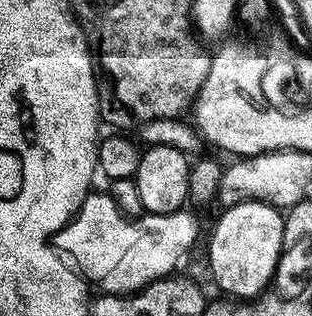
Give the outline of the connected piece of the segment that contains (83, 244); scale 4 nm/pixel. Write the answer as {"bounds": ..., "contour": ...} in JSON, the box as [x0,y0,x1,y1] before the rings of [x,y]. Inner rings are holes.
{"bounds":[53,191,195,294],"contour":[[[92,191],[79,211],[71,217],[69,223],[55,233],[53,244],[71,255],[71,260],[92,280],[99,284],[103,294],[134,294],[140,288],[146,288],[155,280],[164,279],[176,271],[175,268],[187,256],[187,251],[195,244],[195,216],[188,210],[170,212],[168,216],[144,214],[134,218],[123,215],[106,191]]]}

